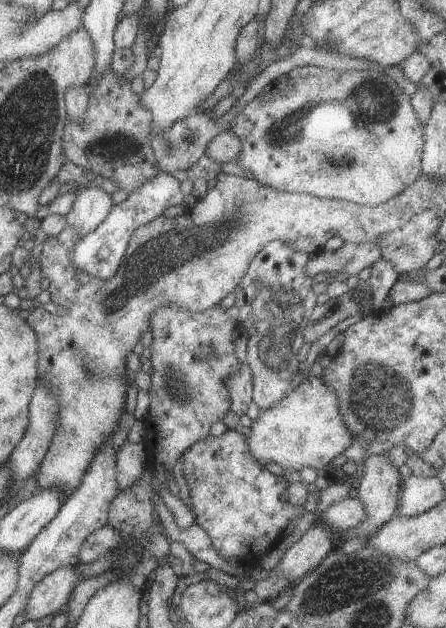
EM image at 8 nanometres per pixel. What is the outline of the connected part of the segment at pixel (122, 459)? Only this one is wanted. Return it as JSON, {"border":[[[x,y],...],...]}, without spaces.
{"border":[[[126,440],[116,454],[116,481],[119,491],[138,481],[145,469],[147,469],[145,445]]]}

